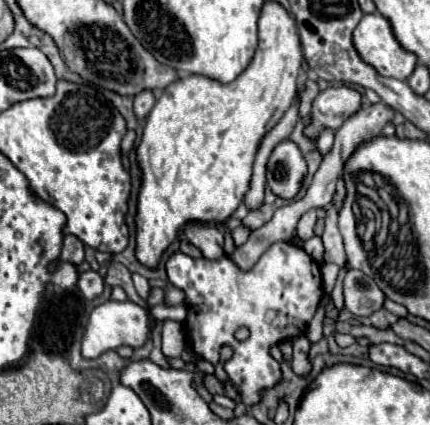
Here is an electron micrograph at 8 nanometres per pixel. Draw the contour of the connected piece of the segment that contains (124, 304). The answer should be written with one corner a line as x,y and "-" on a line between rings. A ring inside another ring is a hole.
126,299
126,301
106,301
102,305
98,305
86,325
86,333
84,333
84,341
82,341
82,355
88,359
94,359
98,355
102,355
108,349
118,349
122,345
128,345
132,349
144,347
154,331
156,319
152,317
150,309
140,307
138,303

